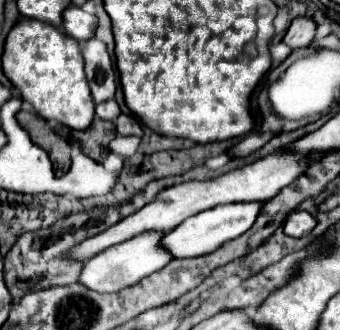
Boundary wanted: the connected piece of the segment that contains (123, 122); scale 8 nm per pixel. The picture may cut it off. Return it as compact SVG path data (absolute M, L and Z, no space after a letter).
M121 114L117 118L117 132L121 136L137 136L141 138L143 136L143 128L141 128L141 122L135 118L135 116L127 116L127 114Z

